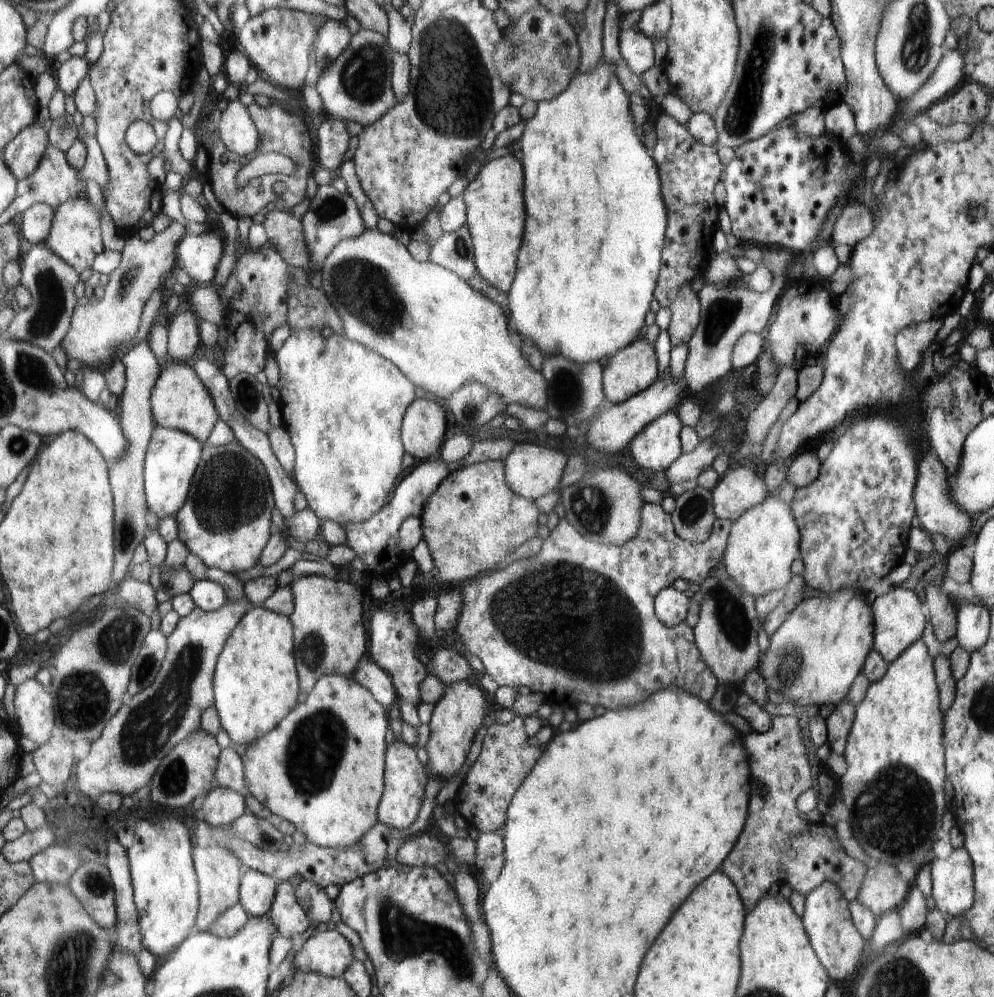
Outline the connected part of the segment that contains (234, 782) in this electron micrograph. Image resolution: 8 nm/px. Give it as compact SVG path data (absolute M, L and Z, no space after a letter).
M232 746L223 750L215 770L215 780L218 786L245 796L248 794L243 760Z

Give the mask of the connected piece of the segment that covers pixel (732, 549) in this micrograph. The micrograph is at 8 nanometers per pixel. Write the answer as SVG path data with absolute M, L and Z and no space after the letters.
M768 494L759 505L749 508L732 523L723 564L728 576L755 600L764 593L784 588L792 576L790 564L796 556L801 556L798 550L801 550L802 534L798 531L791 508L778 494Z

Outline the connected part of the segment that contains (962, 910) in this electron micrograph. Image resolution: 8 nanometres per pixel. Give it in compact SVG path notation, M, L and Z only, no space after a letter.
M955 849L947 859L932 862L931 903L949 917L964 916L975 904L975 868L970 853Z

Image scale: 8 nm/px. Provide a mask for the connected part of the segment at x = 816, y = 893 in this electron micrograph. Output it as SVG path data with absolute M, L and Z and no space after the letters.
M825 880L806 896L805 911L802 917L806 934L820 964L828 969L832 980L844 980L846 976L850 976L858 966L862 950L866 950L864 940L860 936L861 932L855 924L852 924L850 913L846 896L834 881Z

